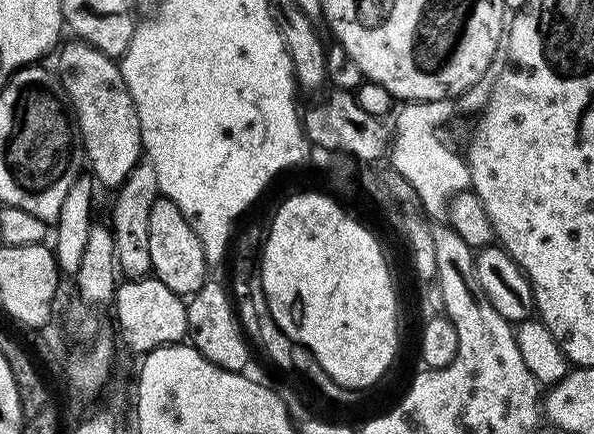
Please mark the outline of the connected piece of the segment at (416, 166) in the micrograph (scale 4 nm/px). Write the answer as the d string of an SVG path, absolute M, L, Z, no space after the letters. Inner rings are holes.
M501 45L497 49L487 72L469 90L458 96L457 102L454 98L424 102L422 104L423 115L427 120L415 119L412 123L403 123L400 125L399 131L397 127L397 134L393 139L394 170L411 186L414 198L416 200L419 198L424 209L428 211L426 214L432 220L446 220L451 201L455 195L471 187L471 170L467 160L460 152L458 155L455 151L447 151L446 141L438 135L439 123L449 122L458 113L459 107L463 111L482 112L491 98L491 90L503 78L508 67L507 49L506 46ZM455 103L459 103L459 107Z

